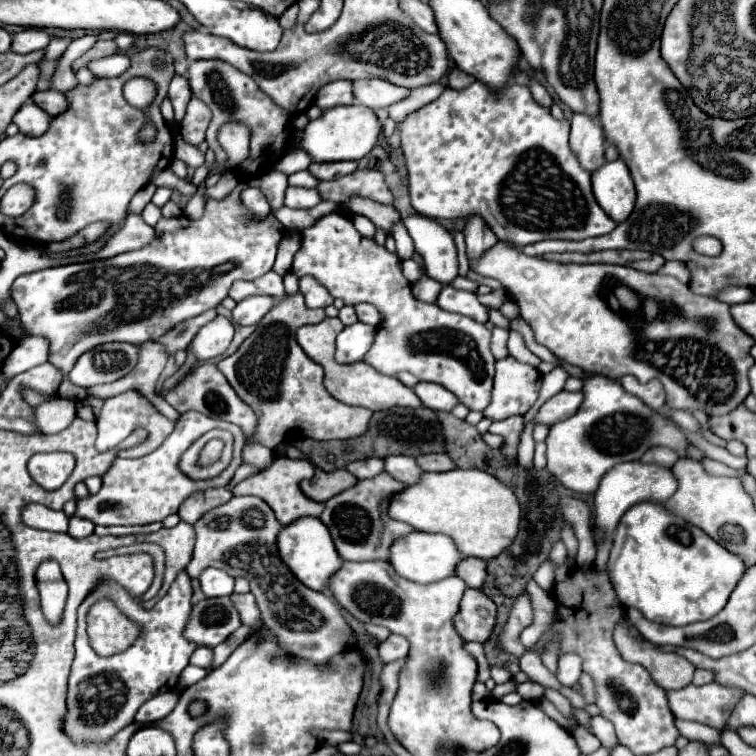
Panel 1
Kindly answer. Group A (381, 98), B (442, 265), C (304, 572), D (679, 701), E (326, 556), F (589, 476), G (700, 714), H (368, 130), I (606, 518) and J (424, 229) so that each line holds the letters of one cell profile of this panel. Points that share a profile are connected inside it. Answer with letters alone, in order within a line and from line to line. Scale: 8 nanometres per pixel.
A
B J
C E
D G
F
H
I

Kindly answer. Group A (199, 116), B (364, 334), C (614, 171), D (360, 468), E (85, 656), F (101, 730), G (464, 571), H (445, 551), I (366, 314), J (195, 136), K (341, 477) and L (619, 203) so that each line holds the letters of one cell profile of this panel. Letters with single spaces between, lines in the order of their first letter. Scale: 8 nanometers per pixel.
A J
B
C L
D
E F
G
H
I
K

